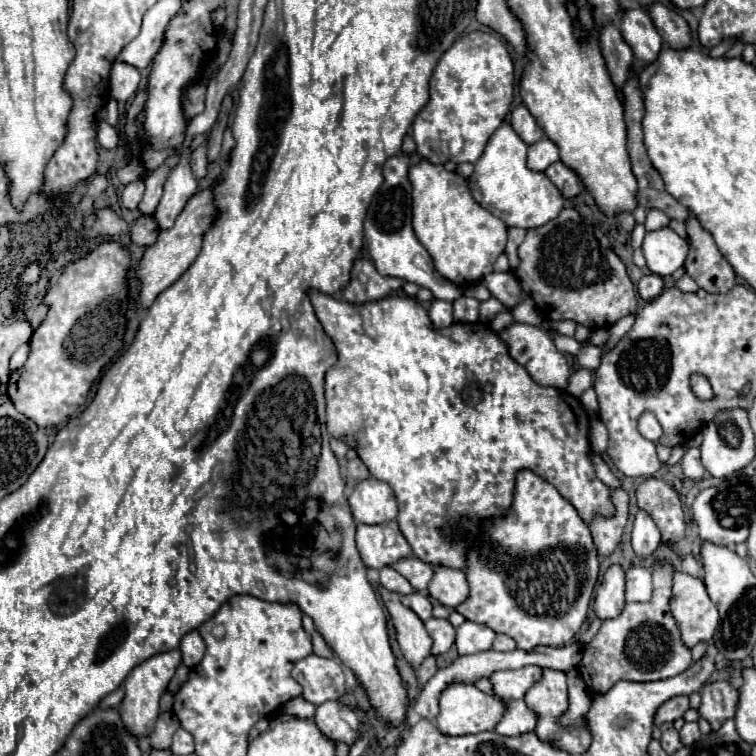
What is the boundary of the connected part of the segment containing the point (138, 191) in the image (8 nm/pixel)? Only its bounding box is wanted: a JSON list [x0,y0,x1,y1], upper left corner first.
[120,180,144,210]

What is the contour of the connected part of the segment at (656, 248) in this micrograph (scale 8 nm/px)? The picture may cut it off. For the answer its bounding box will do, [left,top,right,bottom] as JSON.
[642,228,688,276]

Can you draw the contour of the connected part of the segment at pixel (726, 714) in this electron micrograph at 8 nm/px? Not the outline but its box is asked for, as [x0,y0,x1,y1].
[698,682,738,732]

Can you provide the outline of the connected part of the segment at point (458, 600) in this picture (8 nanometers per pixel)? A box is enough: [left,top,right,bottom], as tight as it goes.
[428,566,470,608]

